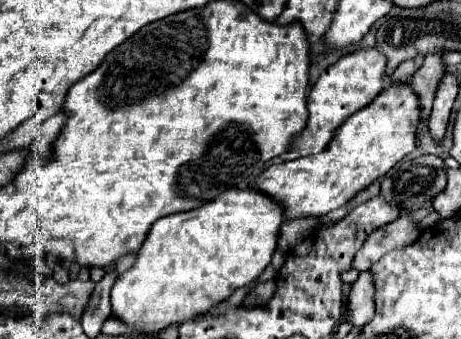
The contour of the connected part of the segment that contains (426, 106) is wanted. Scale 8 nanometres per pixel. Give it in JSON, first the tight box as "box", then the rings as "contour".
{"box":[411,53,445,123],"contour":[[[439,53],[427,55],[423,67],[411,79],[413,91],[417,91],[417,97],[421,101],[421,123],[427,121],[427,117],[431,113],[431,105],[433,105],[433,99],[435,99],[437,83],[439,83],[439,79],[445,73],[445,67],[443,67],[441,59],[443,59],[443,55],[439,55]]]}

